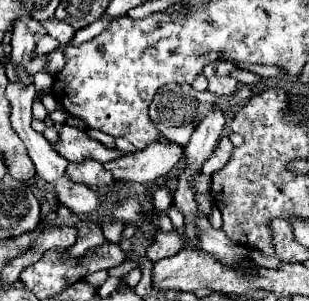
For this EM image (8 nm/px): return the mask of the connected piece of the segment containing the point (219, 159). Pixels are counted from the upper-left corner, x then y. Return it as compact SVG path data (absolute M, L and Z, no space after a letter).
M225 133L225 135L221 135L221 139L219 139L219 143L217 143L215 153L213 153L213 155L207 159L207 163L203 165L203 173L205 173L205 175L213 175L213 173L217 173L219 169L223 169L225 163L229 161L229 157L231 157L231 151L233 151L233 143L231 143L229 135Z

